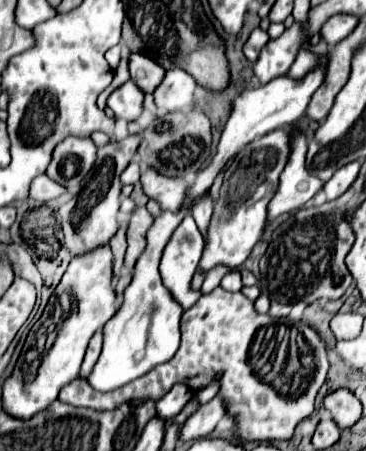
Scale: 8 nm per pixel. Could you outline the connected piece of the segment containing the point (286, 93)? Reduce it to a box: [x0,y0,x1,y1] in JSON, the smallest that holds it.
[189,73,321,199]

